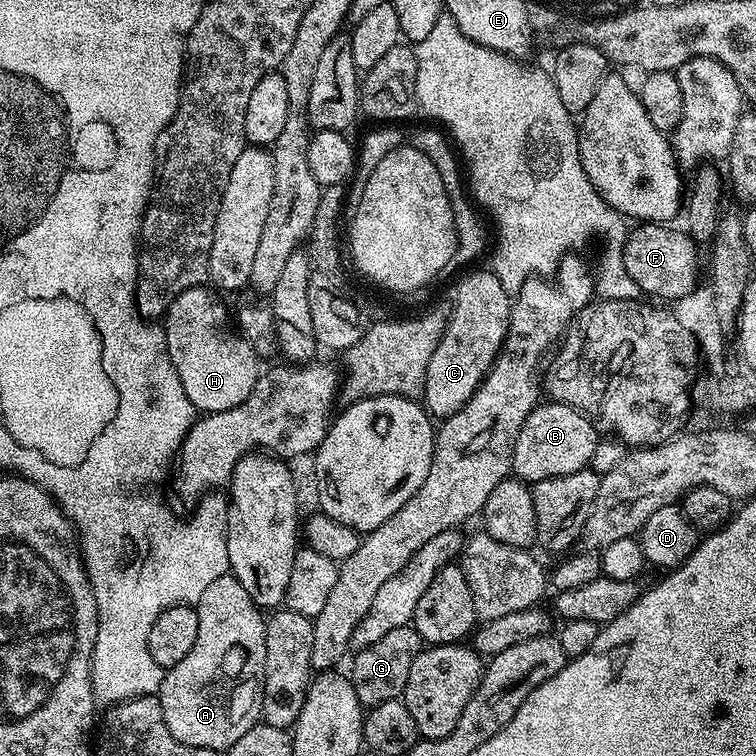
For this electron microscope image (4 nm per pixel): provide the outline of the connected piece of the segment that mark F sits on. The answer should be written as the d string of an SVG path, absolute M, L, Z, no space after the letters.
M641 223L633 227L624 238L622 262L626 266L626 274L638 282L641 293L645 297L657 296L660 300L675 302L690 295L696 287L700 276L700 252L696 249L697 241L687 231L680 232L676 226L667 223Z

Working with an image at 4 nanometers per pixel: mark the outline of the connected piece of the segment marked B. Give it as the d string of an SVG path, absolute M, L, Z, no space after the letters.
M541 402L526 418L512 451L511 475L529 485L542 482L546 478L562 478L592 463L594 446L598 439L598 429L587 416L565 404Z

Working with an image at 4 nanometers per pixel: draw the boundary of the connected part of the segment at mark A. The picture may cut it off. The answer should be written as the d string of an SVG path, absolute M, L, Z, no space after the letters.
M231 574L210 582L194 607L198 614L198 638L190 654L186 654L178 666L165 671L158 699L166 730L170 730L178 742L223 754L230 746L234 746L234 742L238 742L238 738L242 738L242 734L246 734L246 730L262 720L260 697L266 666L266 616L252 601L250 594L246 594L242 582L238 582L238 578Z

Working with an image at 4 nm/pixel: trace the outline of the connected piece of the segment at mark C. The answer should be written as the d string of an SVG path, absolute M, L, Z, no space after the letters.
M465 271L465 276L456 284L456 297L450 303L448 325L438 342L438 350L434 350L430 357L430 366L426 366L422 403L436 418L458 414L458 410L470 402L474 390L478 390L492 368L508 333L512 309L510 293L502 286L495 271L470 271Z

